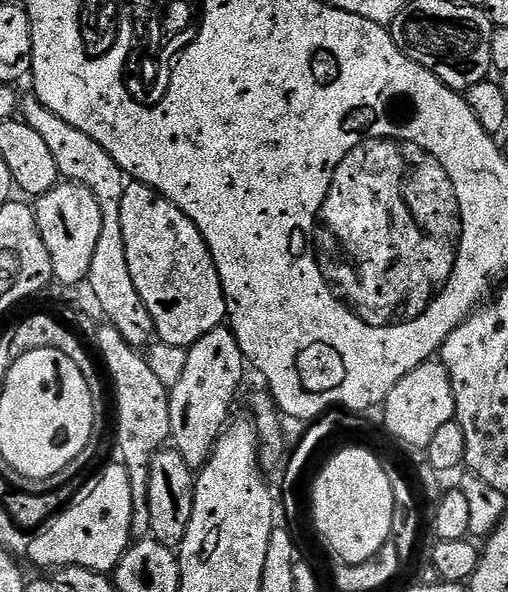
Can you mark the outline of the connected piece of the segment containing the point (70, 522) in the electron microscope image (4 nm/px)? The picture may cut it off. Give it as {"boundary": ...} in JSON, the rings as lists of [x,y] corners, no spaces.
{"boundary":[[[121,464],[107,466],[96,478],[85,481],[79,487],[79,493],[74,502],[63,507],[54,514],[44,526],[30,535],[31,543],[27,546],[27,554],[35,566],[80,566],[96,570],[102,574],[111,574],[119,565],[123,555],[132,545],[131,525],[133,524],[133,488],[129,484],[129,472]]]}

